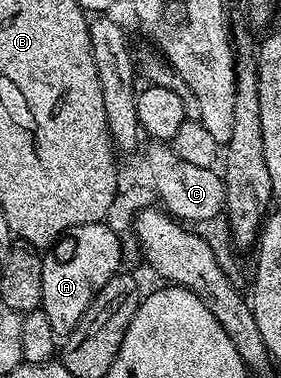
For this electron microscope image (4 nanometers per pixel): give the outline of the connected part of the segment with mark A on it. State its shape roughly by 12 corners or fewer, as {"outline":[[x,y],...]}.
{"outline":[[105,222],[70,228],[42,259],[51,330],[64,338],[122,271]]}

